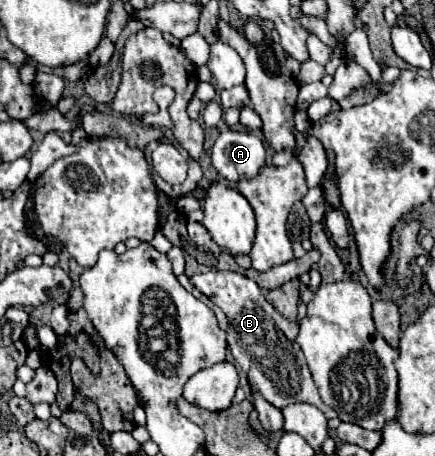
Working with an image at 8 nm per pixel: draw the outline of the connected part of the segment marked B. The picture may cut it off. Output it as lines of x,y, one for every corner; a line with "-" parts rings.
209,270
205,274
191,276
191,282
205,296
215,296
213,304
217,304
229,316
227,344
235,362
247,374
249,386
255,392
259,392
269,404
273,404
279,410
283,410
287,404
307,402
317,406
327,418
337,418
337,412
321,402
305,356
299,344
295,342
299,324
283,318
265,298
261,298
263,290
255,284
255,280
229,270

